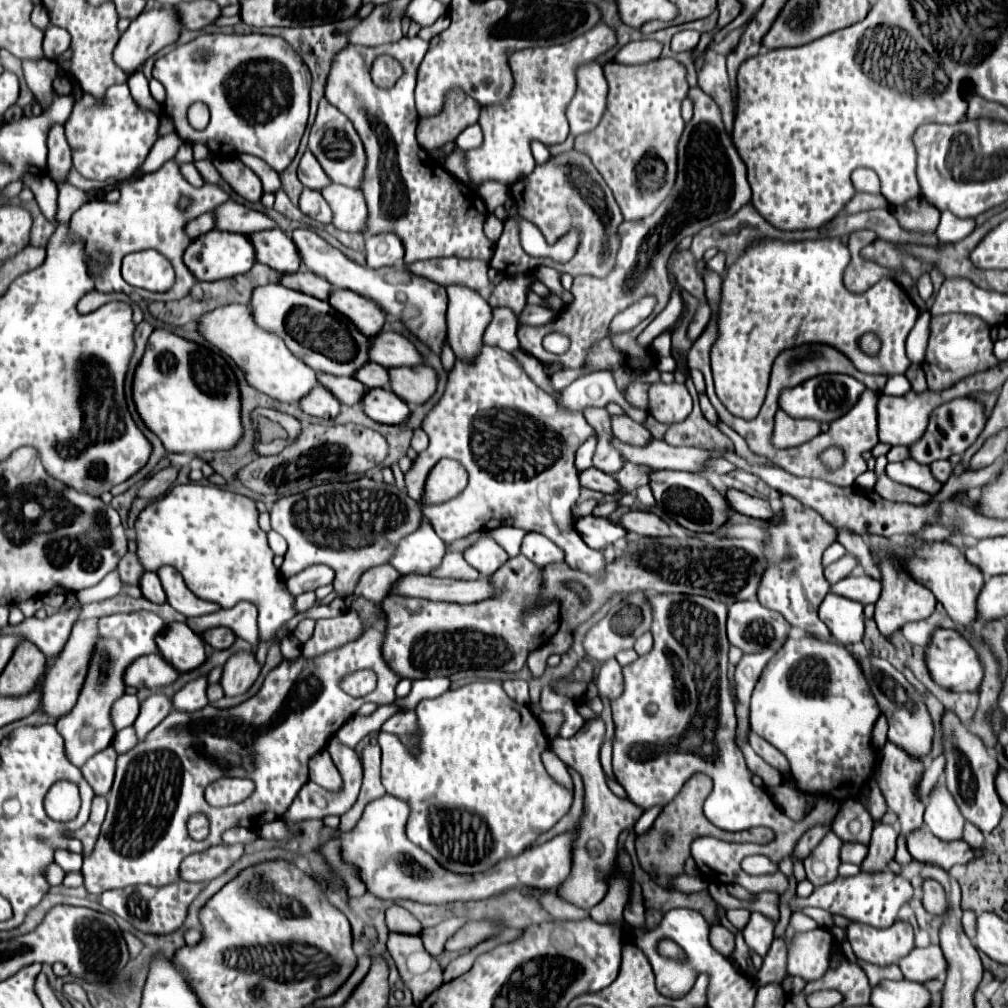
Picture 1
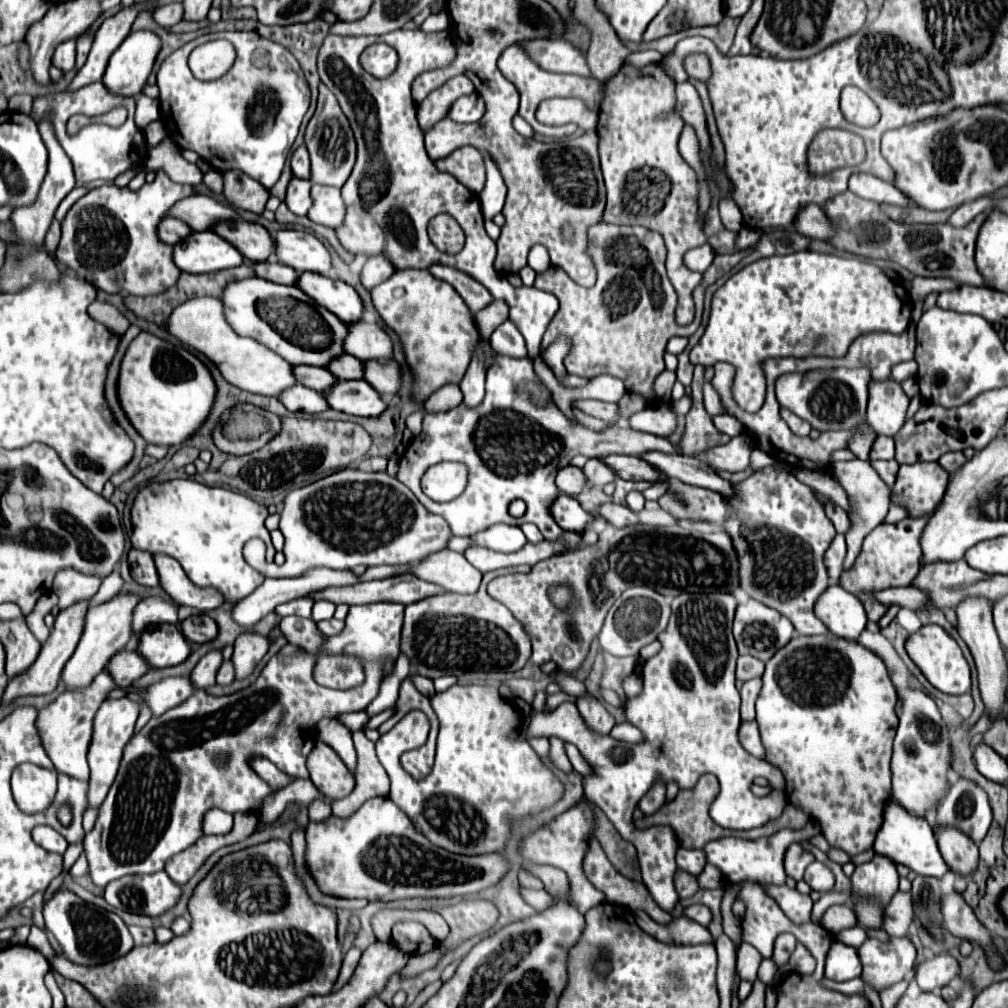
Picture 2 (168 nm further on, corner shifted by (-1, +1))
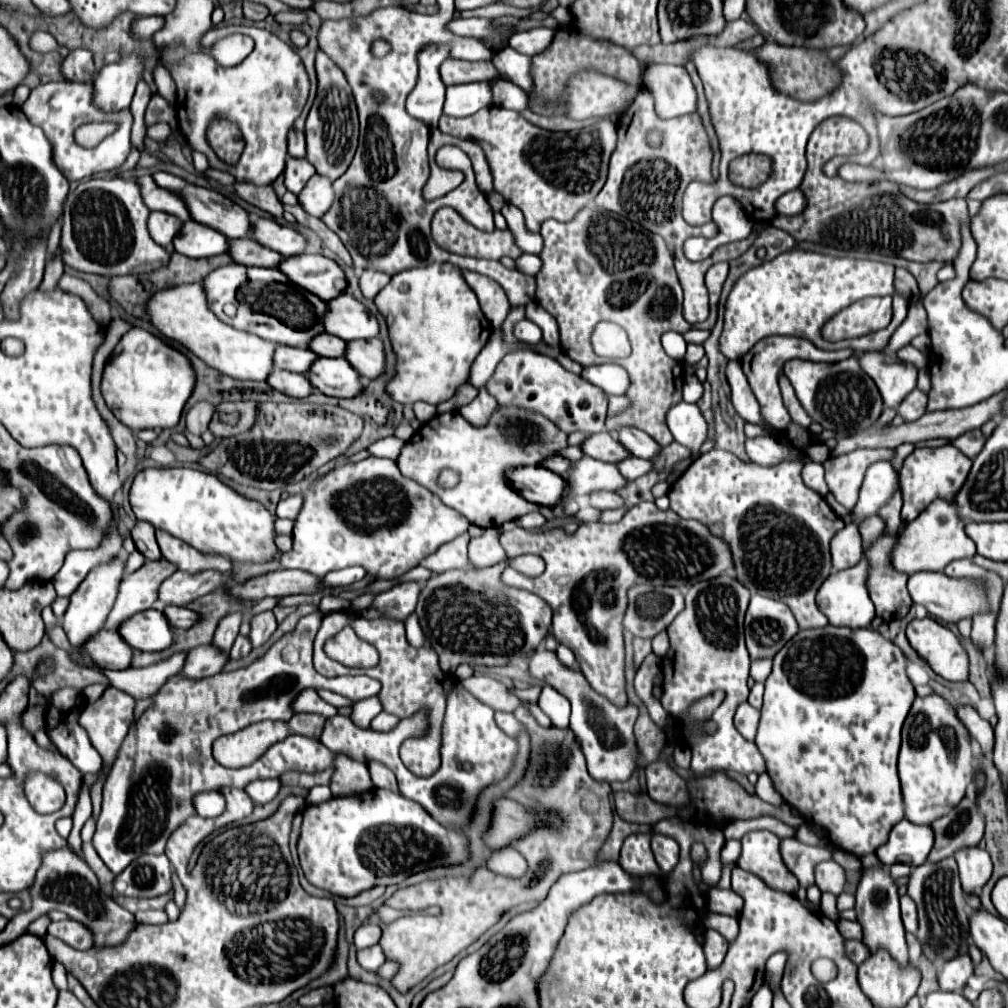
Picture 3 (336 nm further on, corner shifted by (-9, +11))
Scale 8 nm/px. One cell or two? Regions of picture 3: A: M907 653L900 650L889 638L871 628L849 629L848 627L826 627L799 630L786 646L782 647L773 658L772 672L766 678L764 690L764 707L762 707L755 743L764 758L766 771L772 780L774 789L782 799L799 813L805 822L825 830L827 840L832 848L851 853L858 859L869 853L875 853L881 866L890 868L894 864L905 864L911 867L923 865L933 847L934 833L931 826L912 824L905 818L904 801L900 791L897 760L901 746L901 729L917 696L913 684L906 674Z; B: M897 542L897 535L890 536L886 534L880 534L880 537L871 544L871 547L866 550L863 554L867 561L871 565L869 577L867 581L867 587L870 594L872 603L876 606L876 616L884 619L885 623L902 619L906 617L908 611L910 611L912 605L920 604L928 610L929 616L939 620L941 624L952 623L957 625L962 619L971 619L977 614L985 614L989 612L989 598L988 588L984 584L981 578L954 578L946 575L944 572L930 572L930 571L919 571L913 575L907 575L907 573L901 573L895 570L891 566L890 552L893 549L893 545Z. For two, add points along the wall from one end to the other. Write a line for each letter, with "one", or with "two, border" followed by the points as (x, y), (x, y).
A: two, border (905, 818), (902, 818), (889, 831), (886, 841), (875, 852)
B: two, border (908, 576), (906, 588), (914, 604)

